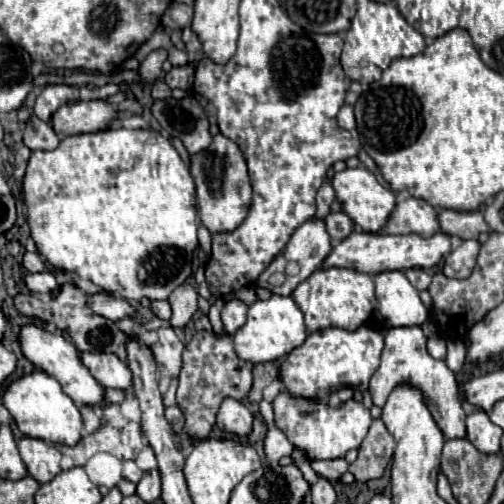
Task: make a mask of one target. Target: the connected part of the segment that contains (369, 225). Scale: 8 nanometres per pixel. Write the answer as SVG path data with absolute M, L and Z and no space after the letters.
M354 167L354 169L344 169L334 173L332 177L332 187L336 191L336 199L342 205L342 211L366 233L376 233L382 229L382 225L386 223L388 215L392 213L394 205L396 205L396 197L390 189L382 187L374 173L368 171L366 167Z

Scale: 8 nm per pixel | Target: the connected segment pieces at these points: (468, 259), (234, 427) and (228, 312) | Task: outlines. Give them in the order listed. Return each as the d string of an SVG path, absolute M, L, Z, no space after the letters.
M468 239L462 241L460 247L452 249L444 261L444 275L452 277L452 279L466 279L472 275L472 269L476 265L478 259L478 241L476 239Z
M228 397L220 406L216 425L228 433L246 437L252 433L252 413L242 402Z
M234 299L224 305L222 323L224 323L224 329L228 335L234 335L236 329L240 329L246 323L246 311L248 311L248 305L242 303L240 299Z

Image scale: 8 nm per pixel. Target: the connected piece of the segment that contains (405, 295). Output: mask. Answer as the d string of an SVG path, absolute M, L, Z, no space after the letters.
M382 271L374 275L374 283L378 299L374 309L376 323L384 327L412 327L426 321L428 309L404 271Z

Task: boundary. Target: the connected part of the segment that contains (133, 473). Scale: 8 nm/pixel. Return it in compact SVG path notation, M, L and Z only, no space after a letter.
M126 461L126 463L124 463L124 473L122 473L122 475L124 475L126 479L138 483L140 477L142 477L142 469L140 469L134 461Z

